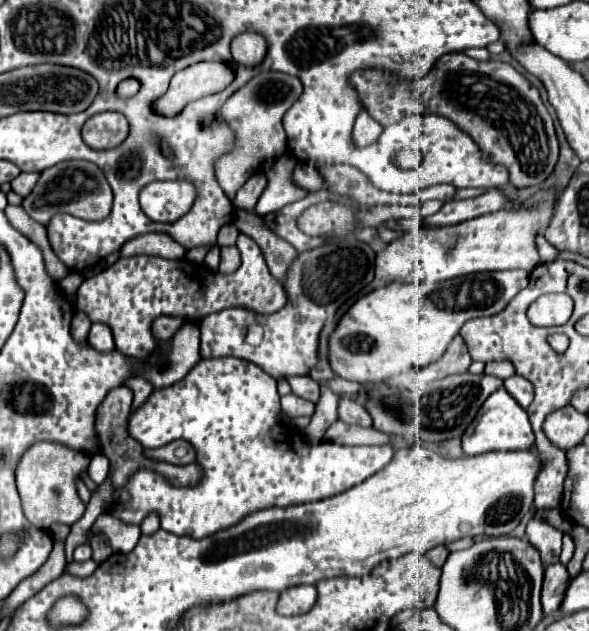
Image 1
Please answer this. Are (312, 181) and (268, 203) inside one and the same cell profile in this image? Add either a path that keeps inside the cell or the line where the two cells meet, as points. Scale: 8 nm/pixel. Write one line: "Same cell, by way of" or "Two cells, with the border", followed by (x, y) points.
Two cells, with the border (298, 162), (292, 172), (292, 180), (298, 188), (303, 188), (309, 193)

